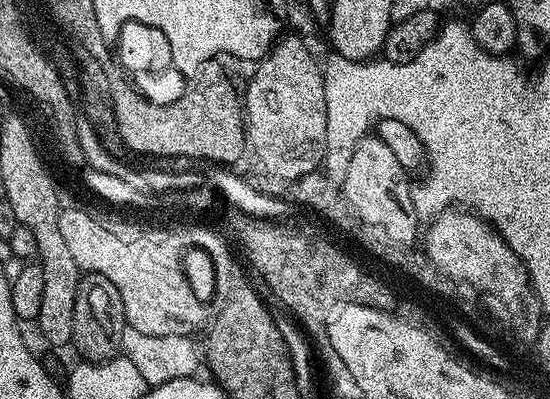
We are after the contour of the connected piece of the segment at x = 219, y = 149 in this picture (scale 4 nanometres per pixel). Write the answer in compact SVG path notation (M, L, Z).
M213 58L206 61L194 79L187 85L185 93L170 105L143 105L131 100L122 100L117 105L120 128L124 134L124 145L139 156L185 156L188 160L209 160L213 166L232 166L235 160L246 156L244 139L244 109L242 96L232 85L232 80L220 69L221 61Z

